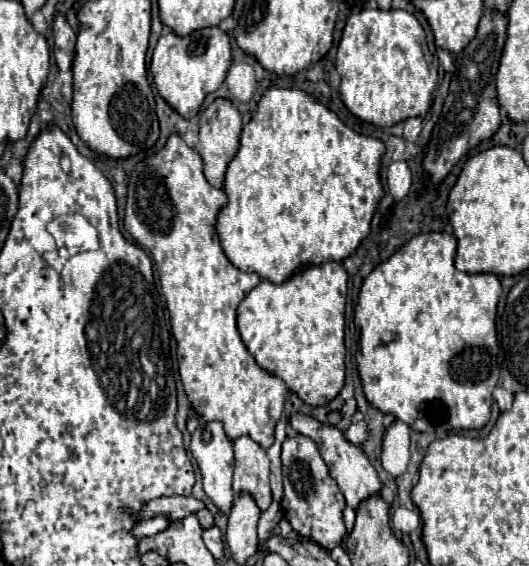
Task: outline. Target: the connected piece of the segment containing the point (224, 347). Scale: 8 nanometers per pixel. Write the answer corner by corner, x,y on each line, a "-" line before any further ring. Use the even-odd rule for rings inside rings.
171,134
153,160
139,162
131,172
125,208
125,230
139,246
149,251
159,272
161,290
171,316
171,334
175,334
173,338
177,340
181,382
193,408
201,414
201,418
188,420
187,431
192,434
199,422
219,420
223,422
225,434
231,440
239,436
251,436
261,448
269,448
273,444
273,426
283,416
287,386
279,376
255,362
237,332
237,304
249,290
253,290
253,286
257,286
257,282
261,282
261,278
255,272
241,272
223,254
215,232
215,214
223,204
225,192
207,182
207,178
203,176
201,156
193,148
189,148
179,134

